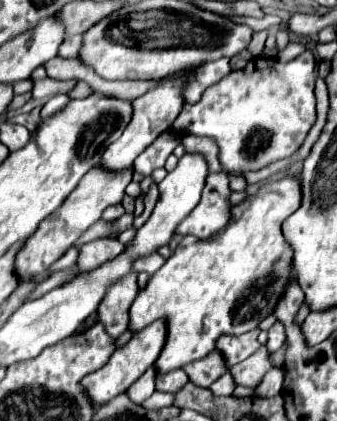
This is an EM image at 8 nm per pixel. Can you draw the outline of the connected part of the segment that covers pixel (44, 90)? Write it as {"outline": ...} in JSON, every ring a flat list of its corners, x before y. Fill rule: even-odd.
{"outline":[[43,78,43,80,35,80,33,82,33,98,43,100,43,98,51,98,55,94,69,94,75,86,79,84,79,80,51,80,51,78]]}

